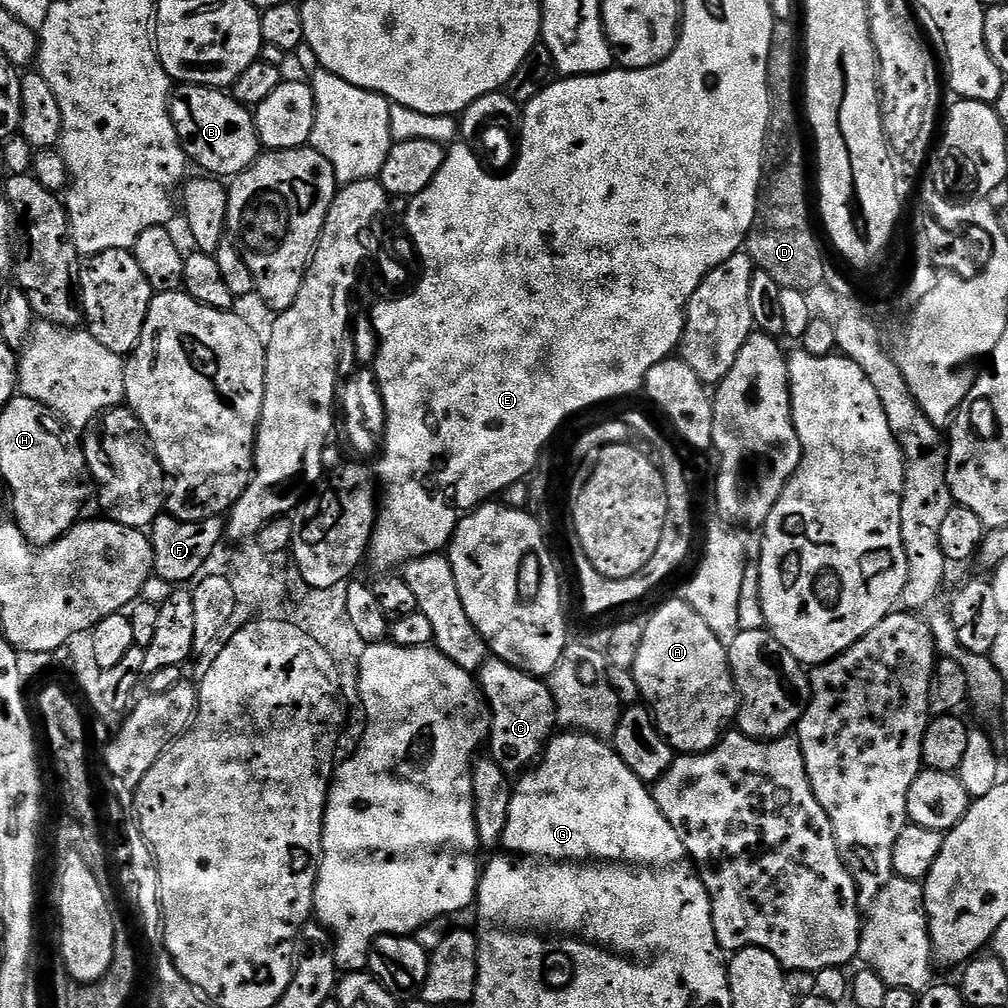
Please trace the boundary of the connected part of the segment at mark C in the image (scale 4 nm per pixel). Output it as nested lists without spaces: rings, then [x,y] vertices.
[[[489,658],[481,666],[478,683],[488,701],[490,713],[486,741],[486,748],[492,751],[489,752],[490,759],[498,762],[498,766],[510,774],[520,774],[531,769],[544,755],[544,746],[552,739],[557,727],[556,703],[552,691],[541,677],[495,658]]]

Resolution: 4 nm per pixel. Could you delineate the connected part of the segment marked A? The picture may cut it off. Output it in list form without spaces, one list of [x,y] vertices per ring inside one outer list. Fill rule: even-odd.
[[[683,598],[666,601],[646,620],[642,646],[638,646],[638,658],[630,671],[638,682],[641,697],[656,717],[656,727],[677,753],[709,752],[735,721],[738,693],[736,681],[732,679],[732,667],[728,665],[727,647]]]

